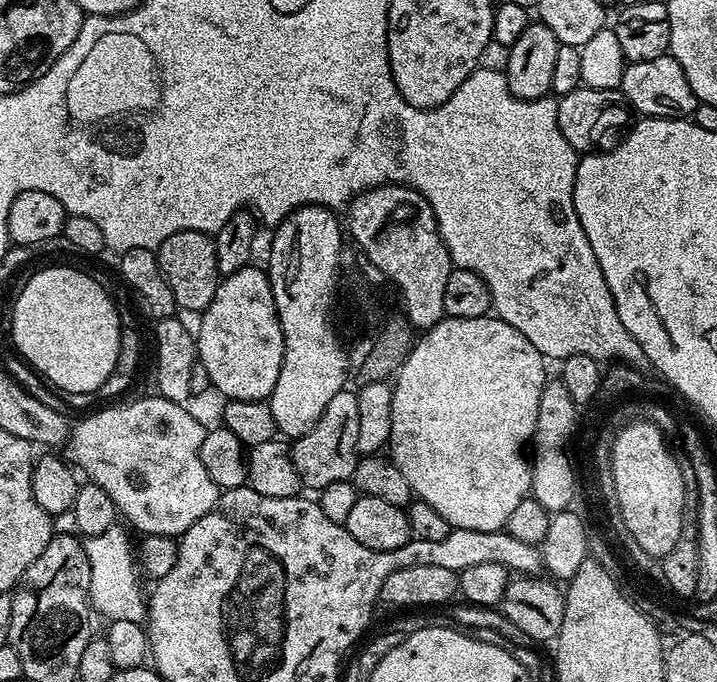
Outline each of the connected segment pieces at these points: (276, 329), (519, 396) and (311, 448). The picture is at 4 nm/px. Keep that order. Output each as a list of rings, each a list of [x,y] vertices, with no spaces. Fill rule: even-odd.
[[[256,267],[243,268],[221,279],[210,306],[199,317],[200,332],[195,333],[198,362],[206,366],[212,388],[220,391],[228,400],[267,401],[278,382],[284,361],[284,339],[274,306],[274,294],[270,290],[267,271],[263,267]]]
[[[489,314],[478,318],[454,318],[449,316],[440,320],[432,328],[423,333],[424,336],[415,345],[411,345],[407,359],[395,373],[396,380],[392,384],[392,429],[388,439],[390,459],[402,470],[402,478],[412,488],[419,499],[425,500],[446,522],[453,528],[466,530],[486,530],[487,532],[501,531],[507,525],[510,514],[529,495],[532,486],[532,470],[526,449],[529,447],[532,436],[536,432],[538,422],[538,402],[542,398],[542,390],[546,383],[544,376],[545,357],[527,340],[514,326],[510,326],[499,316]]]
[[[345,390],[330,398],[322,418],[304,436],[295,437],[291,445],[292,461],[305,489],[319,490],[334,482],[351,481],[358,453],[358,398],[356,392]]]

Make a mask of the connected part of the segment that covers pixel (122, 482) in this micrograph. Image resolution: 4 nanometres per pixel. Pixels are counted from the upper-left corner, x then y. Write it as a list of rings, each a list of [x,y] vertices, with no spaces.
[[[151,394],[152,396],[144,396],[141,400],[136,400],[133,404],[120,404],[117,408],[104,408],[101,412],[96,412],[93,416],[88,416],[85,420],[75,421],[74,427],[70,432],[70,439],[66,445],[67,459],[81,473],[85,472],[87,479],[93,484],[97,484],[102,490],[106,490],[106,494],[110,494],[110,498],[114,502],[117,513],[121,517],[124,516],[140,531],[144,536],[170,536],[178,538],[186,530],[190,530],[190,526],[194,526],[194,522],[198,522],[198,518],[202,518],[207,512],[216,505],[217,498],[220,497],[221,489],[206,474],[206,466],[202,466],[202,458],[200,451],[202,450],[202,442],[206,431],[205,425],[200,425],[200,420],[196,416],[191,416],[185,405],[170,402],[166,397],[159,394]]]

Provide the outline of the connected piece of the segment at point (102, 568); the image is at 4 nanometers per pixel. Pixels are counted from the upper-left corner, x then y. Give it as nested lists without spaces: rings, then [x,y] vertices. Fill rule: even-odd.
[[[115,524],[103,534],[89,536],[83,541],[87,561],[90,564],[89,603],[107,621],[132,621],[144,624],[147,621],[147,601],[141,594],[136,580],[134,548],[127,534]]]

